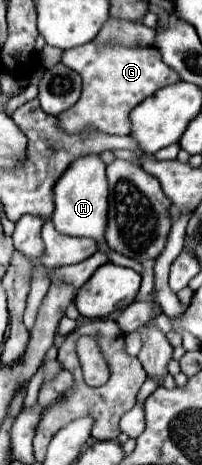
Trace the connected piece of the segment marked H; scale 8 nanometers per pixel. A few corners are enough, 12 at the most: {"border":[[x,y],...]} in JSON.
{"border":[[99,155],[77,159],[57,181],[53,225],[91,237],[109,261],[141,264],[107,247],[107,177]]}

